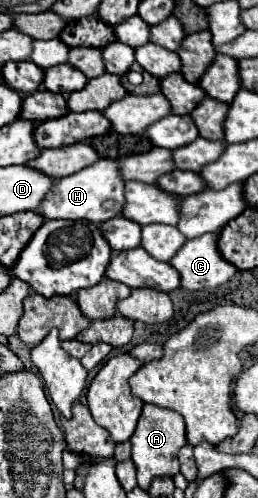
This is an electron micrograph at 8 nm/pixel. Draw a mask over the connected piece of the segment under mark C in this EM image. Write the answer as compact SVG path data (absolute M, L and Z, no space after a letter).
M216 232L188 240L170 260L170 264L180 272L182 288L186 290L216 288L236 274L236 266L224 260L218 250Z

